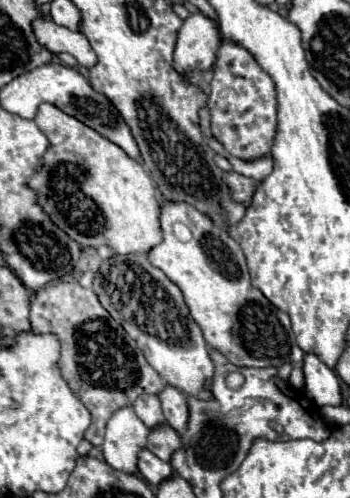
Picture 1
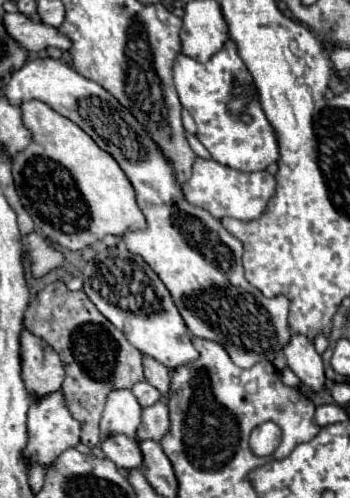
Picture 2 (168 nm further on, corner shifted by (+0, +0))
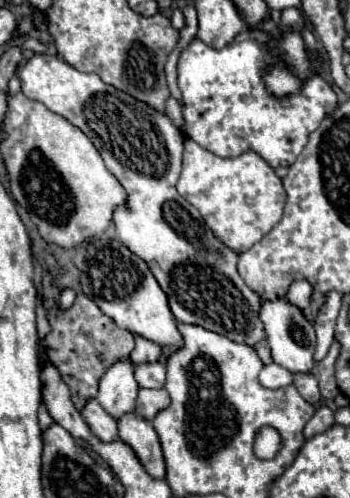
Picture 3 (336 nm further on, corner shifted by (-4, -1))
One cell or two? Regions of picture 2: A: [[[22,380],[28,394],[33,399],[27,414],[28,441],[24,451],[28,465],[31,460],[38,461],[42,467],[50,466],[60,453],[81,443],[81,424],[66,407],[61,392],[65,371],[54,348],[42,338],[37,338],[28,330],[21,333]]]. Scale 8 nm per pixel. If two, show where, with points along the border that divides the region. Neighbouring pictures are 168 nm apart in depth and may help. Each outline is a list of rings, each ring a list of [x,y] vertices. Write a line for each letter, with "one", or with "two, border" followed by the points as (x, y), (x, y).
A: two, border (60, 391), (52, 391), (41, 398), (33, 400)

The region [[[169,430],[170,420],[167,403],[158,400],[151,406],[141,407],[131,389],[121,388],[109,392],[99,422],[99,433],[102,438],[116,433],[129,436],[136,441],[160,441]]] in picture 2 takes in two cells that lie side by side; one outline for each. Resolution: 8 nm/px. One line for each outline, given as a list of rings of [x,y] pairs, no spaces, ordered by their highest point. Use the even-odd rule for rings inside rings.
[[[114,389],[106,398],[99,422],[101,437],[116,433],[135,439],[141,413],[142,407],[131,389]]]
[[[158,400],[151,406],[142,407],[141,421],[135,436],[136,441],[160,441],[170,430],[167,403]]]

